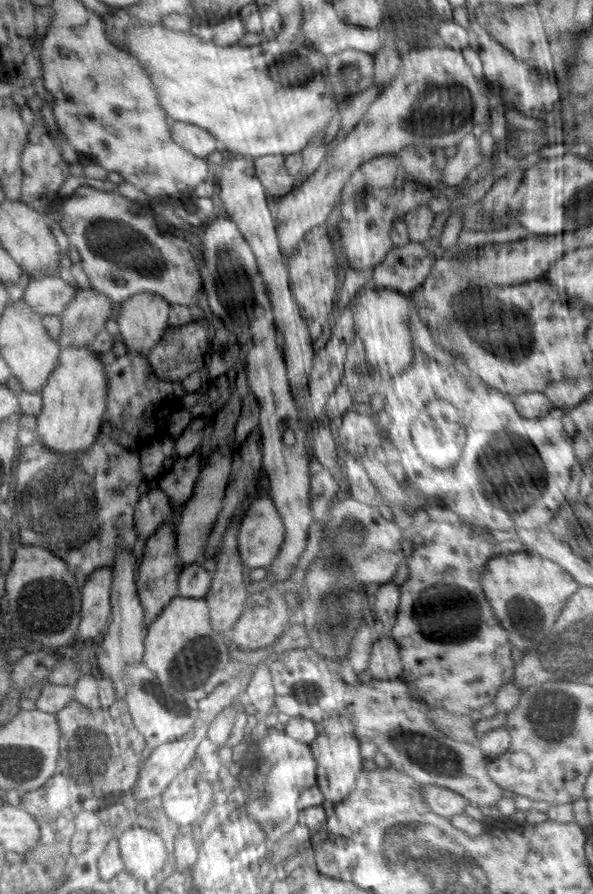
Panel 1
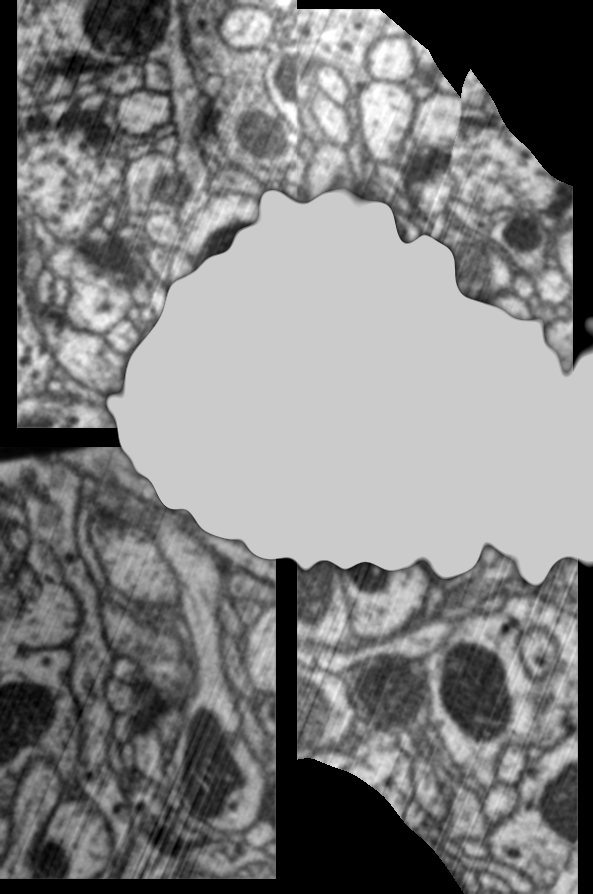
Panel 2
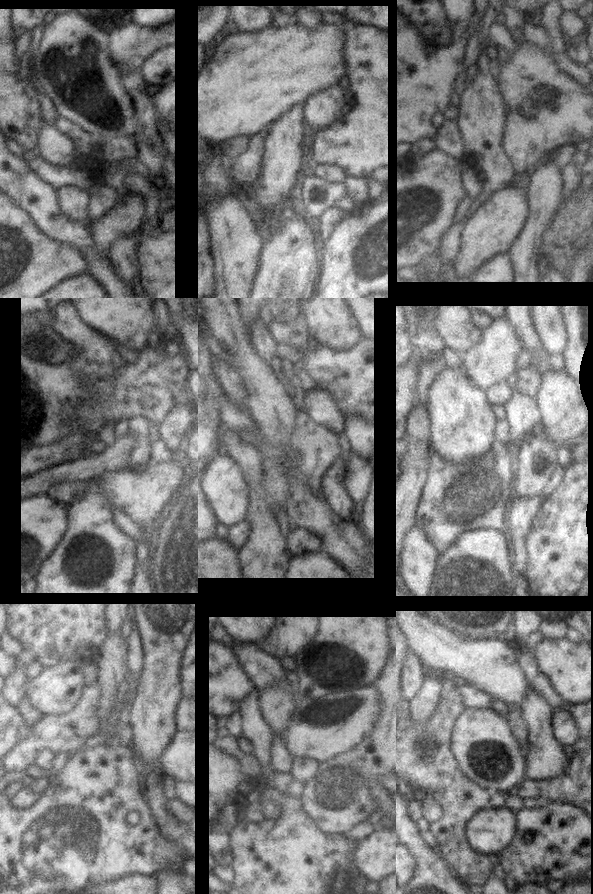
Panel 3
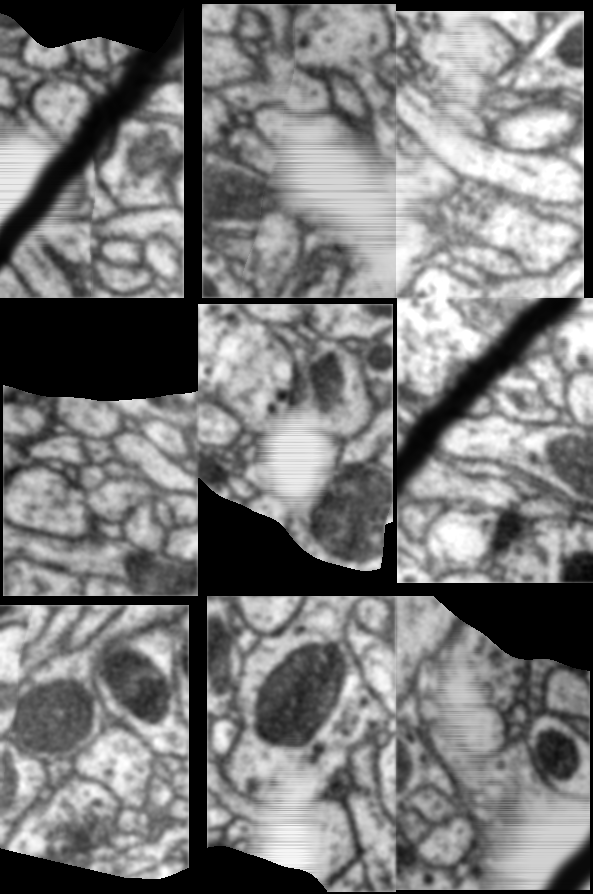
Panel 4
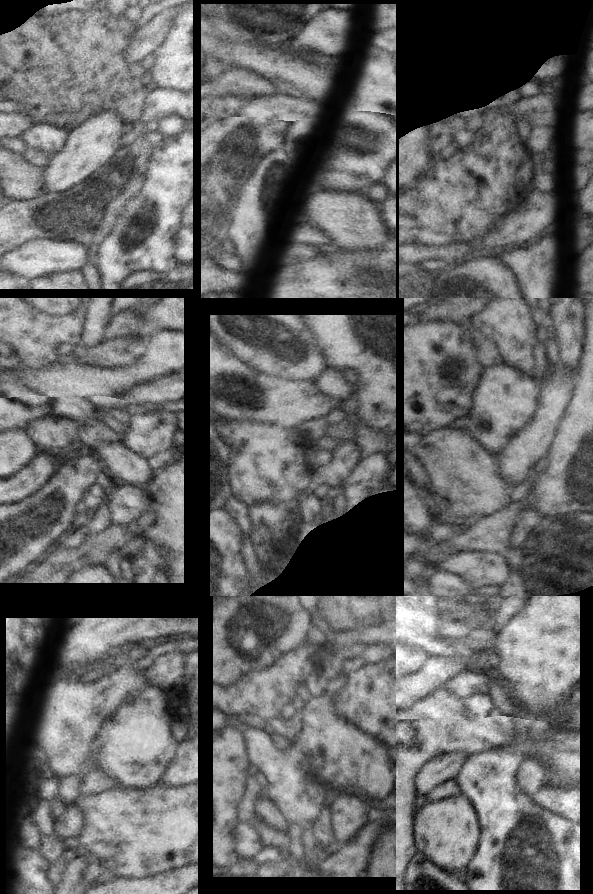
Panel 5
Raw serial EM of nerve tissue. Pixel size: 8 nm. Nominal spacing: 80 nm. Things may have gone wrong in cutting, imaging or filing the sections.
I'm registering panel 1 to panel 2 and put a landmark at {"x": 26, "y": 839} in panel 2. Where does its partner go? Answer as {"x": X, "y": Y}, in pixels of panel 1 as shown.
{"x": 573, "y": 239}

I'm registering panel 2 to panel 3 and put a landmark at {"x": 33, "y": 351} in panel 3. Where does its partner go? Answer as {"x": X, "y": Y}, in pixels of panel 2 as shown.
{"x": 528, "y": 711}

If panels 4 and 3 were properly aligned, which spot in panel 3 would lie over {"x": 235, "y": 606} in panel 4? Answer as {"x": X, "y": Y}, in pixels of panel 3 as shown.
{"x": 90, "y": 333}

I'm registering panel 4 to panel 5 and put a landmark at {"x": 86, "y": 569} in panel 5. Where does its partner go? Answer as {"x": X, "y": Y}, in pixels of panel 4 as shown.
{"x": 285, "y": 228}

